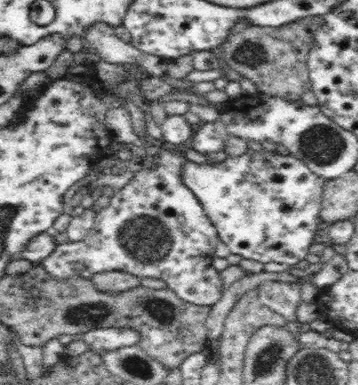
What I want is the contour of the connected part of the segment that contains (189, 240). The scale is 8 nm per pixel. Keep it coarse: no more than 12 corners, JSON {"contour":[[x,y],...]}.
{"contour":[[160,149],[38,264],[56,280],[122,271],[186,302],[224,292],[221,242]]}

